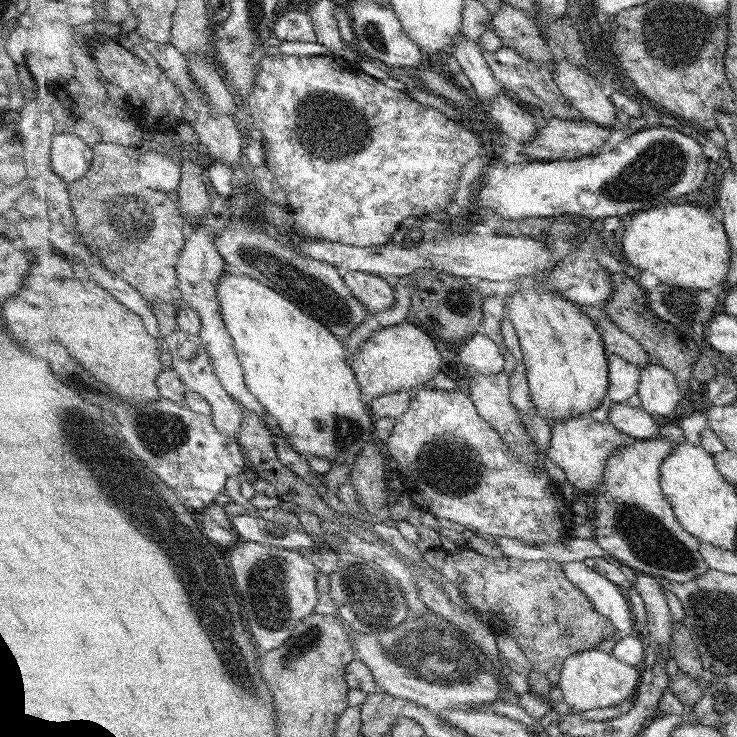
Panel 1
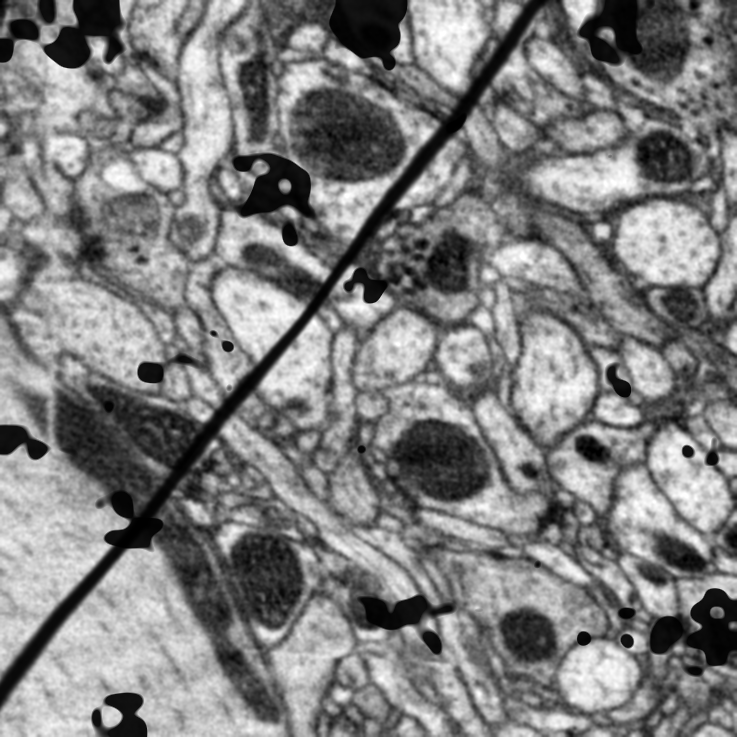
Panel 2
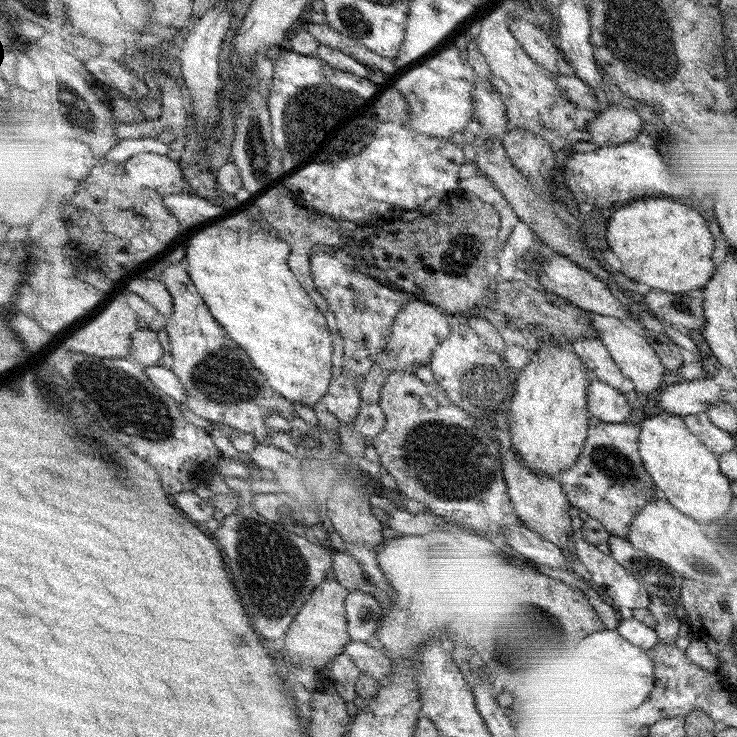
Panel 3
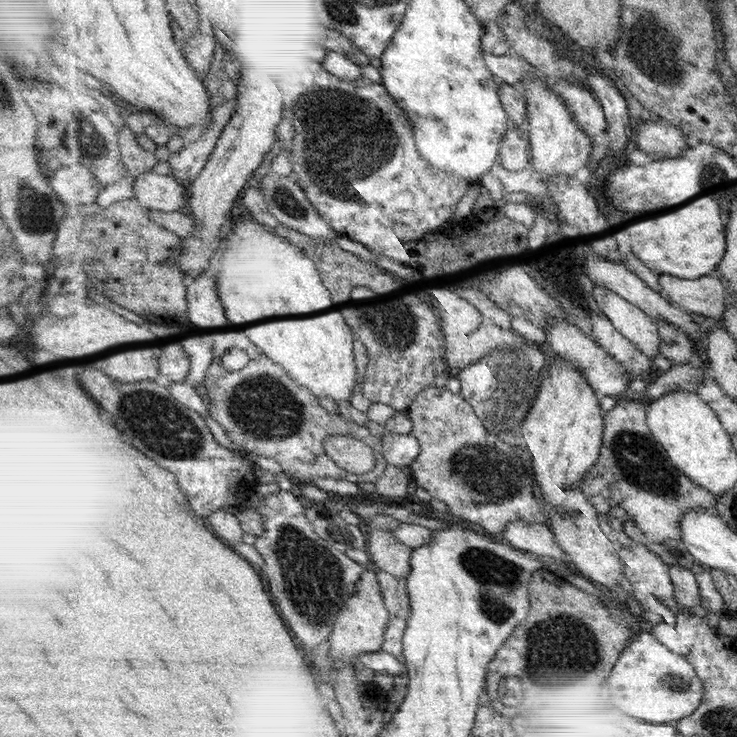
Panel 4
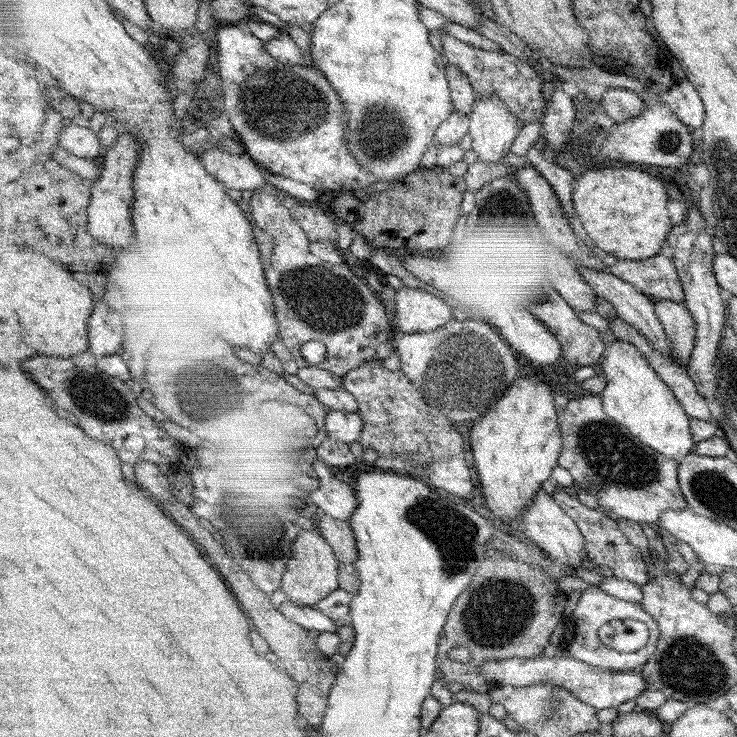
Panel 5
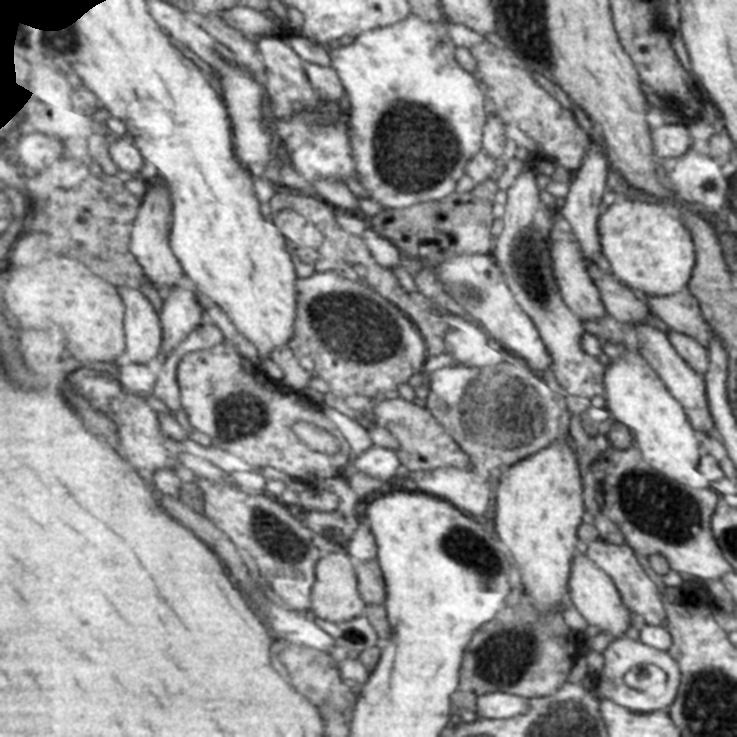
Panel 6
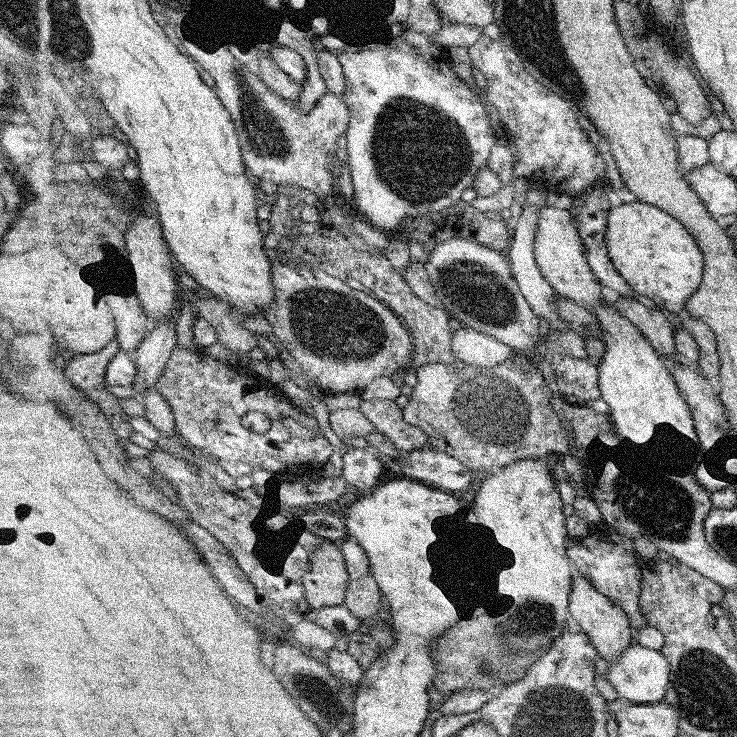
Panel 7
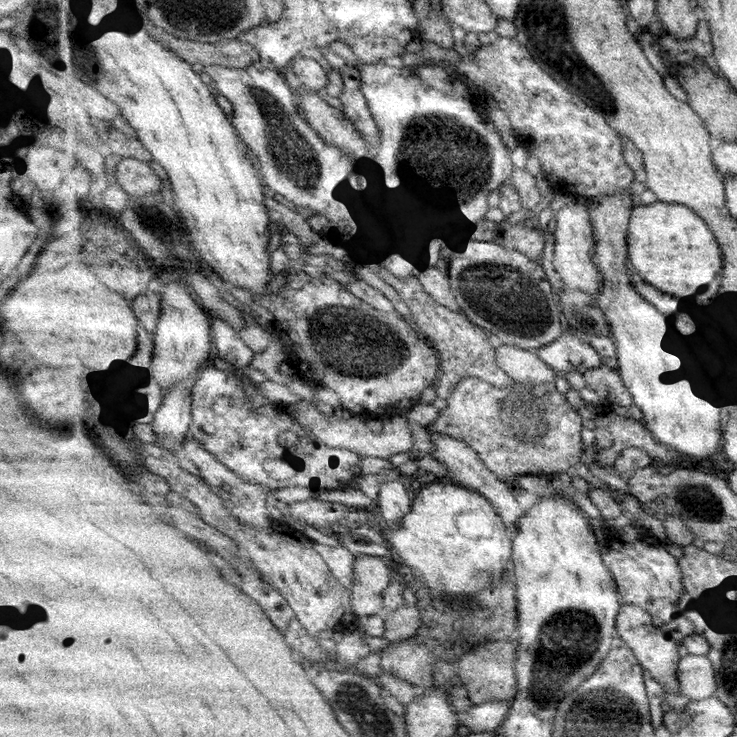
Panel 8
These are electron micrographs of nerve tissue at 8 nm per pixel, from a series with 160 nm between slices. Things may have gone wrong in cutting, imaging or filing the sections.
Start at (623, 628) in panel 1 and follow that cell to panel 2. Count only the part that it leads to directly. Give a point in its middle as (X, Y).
(563, 565)

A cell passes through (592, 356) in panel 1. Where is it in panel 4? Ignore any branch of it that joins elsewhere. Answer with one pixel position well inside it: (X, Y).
(561, 441)

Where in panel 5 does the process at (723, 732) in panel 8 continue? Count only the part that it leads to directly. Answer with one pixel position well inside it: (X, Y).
(603, 688)

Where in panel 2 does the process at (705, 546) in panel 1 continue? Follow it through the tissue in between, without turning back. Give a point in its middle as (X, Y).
(729, 565)

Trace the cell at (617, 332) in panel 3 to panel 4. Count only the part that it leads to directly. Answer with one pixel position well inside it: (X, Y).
(633, 323)

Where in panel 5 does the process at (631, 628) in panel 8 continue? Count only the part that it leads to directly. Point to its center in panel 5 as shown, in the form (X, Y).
(548, 524)

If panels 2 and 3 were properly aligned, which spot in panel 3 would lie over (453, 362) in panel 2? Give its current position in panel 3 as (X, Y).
(456, 362)

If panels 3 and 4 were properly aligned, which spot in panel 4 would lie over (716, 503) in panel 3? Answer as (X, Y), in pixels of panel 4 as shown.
(733, 483)

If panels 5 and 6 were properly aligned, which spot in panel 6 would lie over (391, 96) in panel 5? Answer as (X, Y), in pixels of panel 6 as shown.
(428, 117)

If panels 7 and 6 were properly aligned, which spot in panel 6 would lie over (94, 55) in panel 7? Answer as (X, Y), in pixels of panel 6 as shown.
(85, 50)

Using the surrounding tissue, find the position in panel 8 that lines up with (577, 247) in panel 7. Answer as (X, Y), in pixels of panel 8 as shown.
(605, 252)

